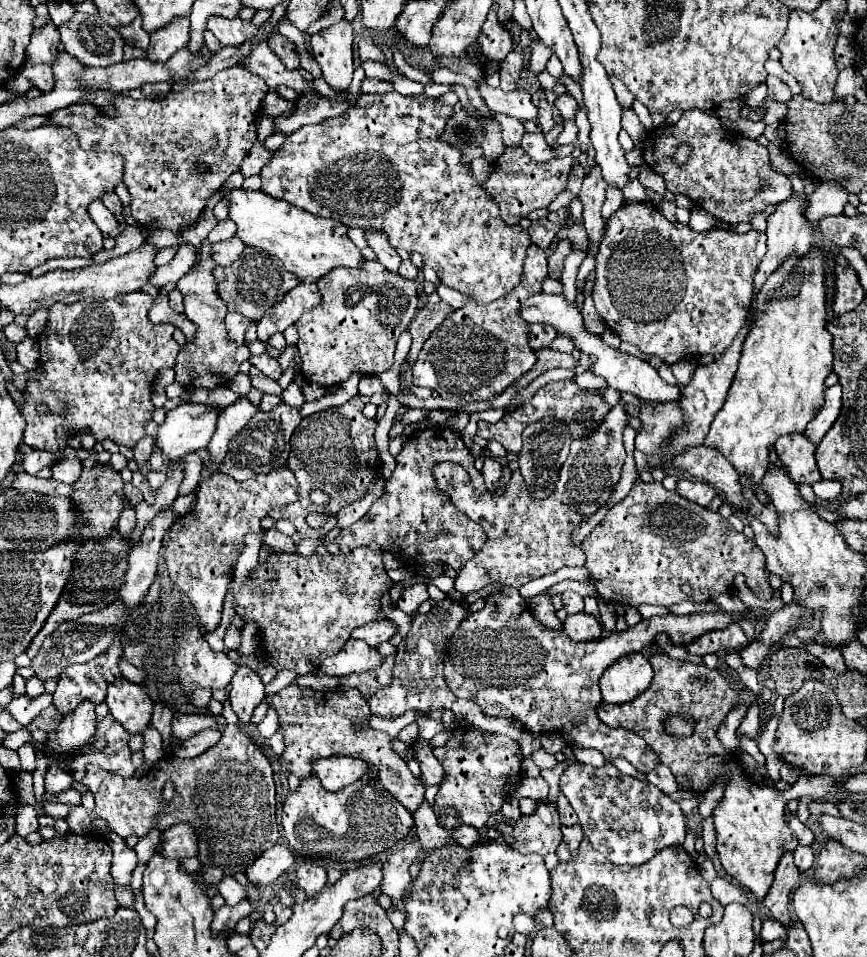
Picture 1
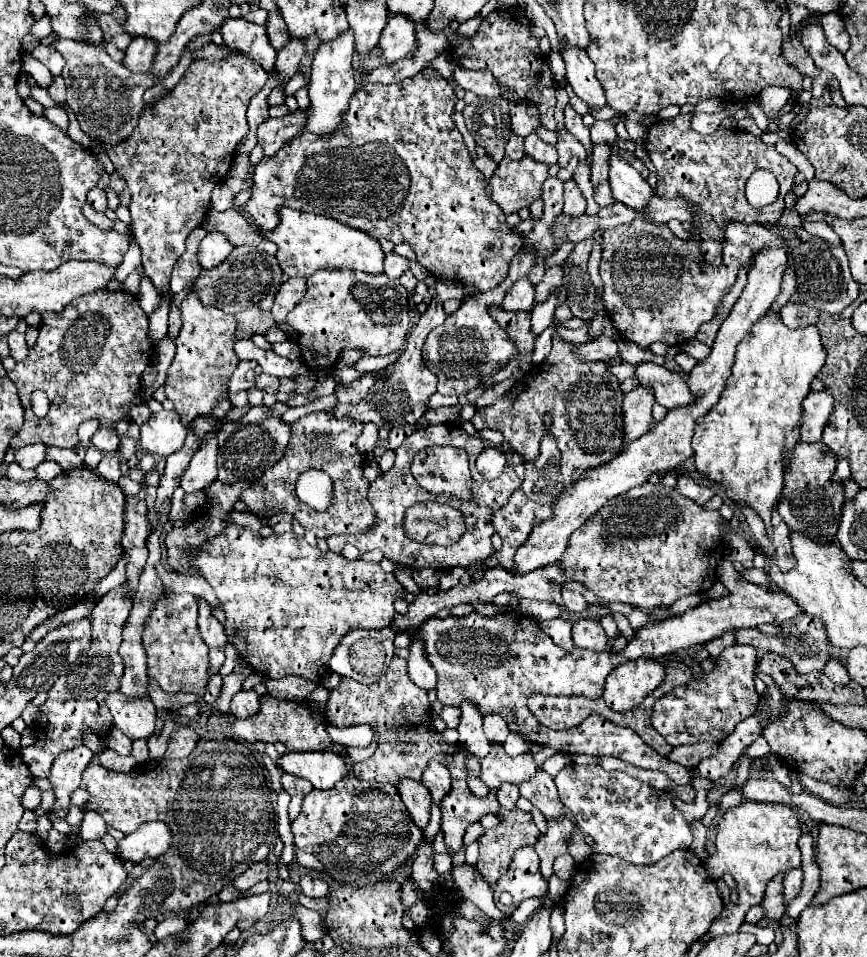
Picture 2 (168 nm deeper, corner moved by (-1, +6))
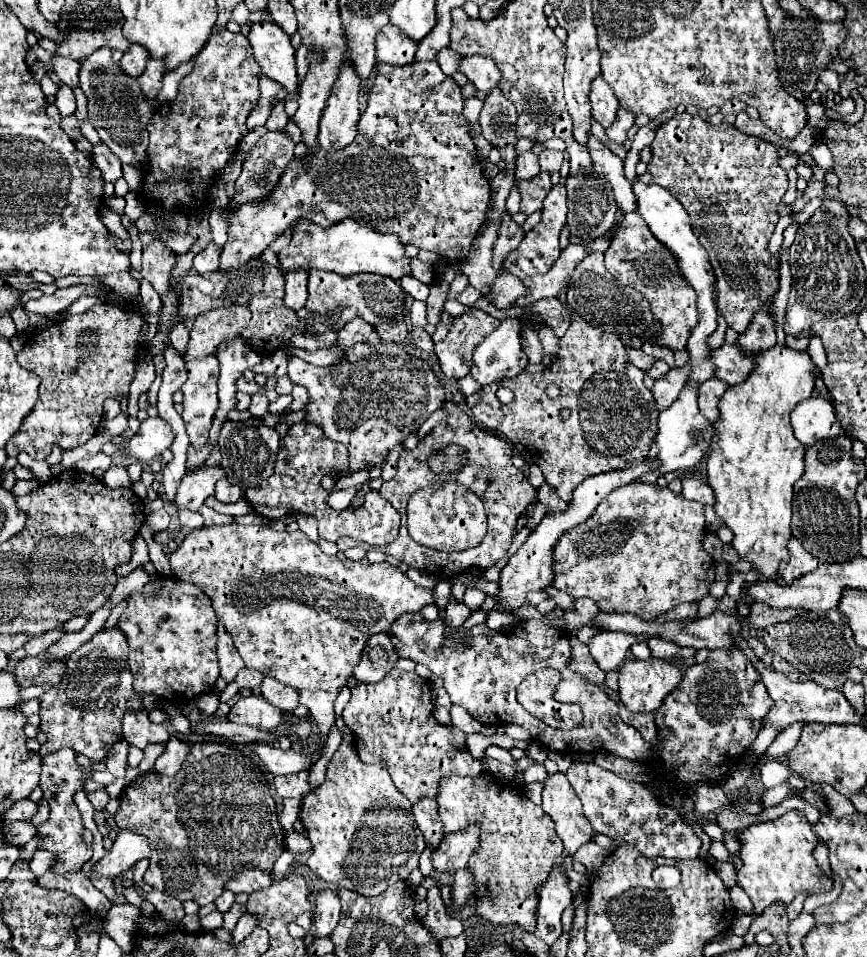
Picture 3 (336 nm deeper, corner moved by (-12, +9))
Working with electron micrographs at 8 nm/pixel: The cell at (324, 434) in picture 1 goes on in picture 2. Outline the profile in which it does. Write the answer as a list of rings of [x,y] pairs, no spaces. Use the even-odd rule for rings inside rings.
[[[316,412],[292,422],[290,428],[292,428],[292,438],[288,442],[288,448],[284,450],[282,460],[278,460],[272,468],[268,468],[268,472],[264,472],[260,480],[252,484],[252,488],[242,492],[240,500],[246,504],[248,512],[262,520],[270,520],[270,516],[278,516],[278,514],[290,514],[306,530],[314,532],[316,538],[368,532],[374,526],[376,512],[366,496],[370,482],[362,474],[364,456],[360,456],[356,450],[356,438],[362,434],[364,426],[350,418],[338,420],[328,412]],[[308,468],[322,470],[332,478],[332,486],[334,486],[332,502],[324,512],[316,512],[308,508],[296,496],[296,480]]]

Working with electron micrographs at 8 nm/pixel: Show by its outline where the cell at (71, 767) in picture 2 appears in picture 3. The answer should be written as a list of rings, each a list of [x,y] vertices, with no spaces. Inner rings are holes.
[[[59,749],[57,753],[51,753],[47,757],[43,757],[43,767],[41,767],[41,789],[43,789],[43,799],[49,803],[51,807],[51,815],[49,821],[39,825],[39,833],[43,835],[43,841],[39,843],[39,849],[47,849],[51,853],[57,855],[57,865],[55,865],[55,873],[63,875],[69,871],[77,871],[83,867],[85,861],[91,859],[91,847],[83,841],[83,821],[81,821],[81,813],[73,801],[73,795],[77,791],[83,789],[83,767],[75,761],[77,755],[73,749]]]

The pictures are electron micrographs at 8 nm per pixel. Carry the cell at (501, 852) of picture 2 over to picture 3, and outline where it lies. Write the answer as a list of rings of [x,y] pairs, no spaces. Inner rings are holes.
[[[443,777],[439,781],[439,817],[443,823],[445,833],[455,833],[459,829],[465,829],[469,823],[481,823],[481,845],[475,851],[475,857],[467,863],[467,867],[473,871],[477,881],[477,913],[497,925],[519,925],[523,931],[535,929],[535,909],[537,909],[537,891],[539,885],[549,877],[553,865],[563,855],[559,853],[559,845],[563,845],[555,833],[555,823],[551,817],[537,805],[533,805],[523,791],[513,789],[503,779],[483,779],[483,777]]]

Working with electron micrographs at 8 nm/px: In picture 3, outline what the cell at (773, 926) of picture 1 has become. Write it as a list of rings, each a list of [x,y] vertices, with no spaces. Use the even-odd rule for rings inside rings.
[[[735,885],[731,889],[731,901],[733,901],[733,905],[735,905],[737,911],[743,911],[745,915],[753,913],[753,903],[749,901],[749,897],[743,893],[743,889],[739,885]]]

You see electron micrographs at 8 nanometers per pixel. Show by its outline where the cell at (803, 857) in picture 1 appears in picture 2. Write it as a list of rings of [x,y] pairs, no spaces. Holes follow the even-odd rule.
[[[800,868],[790,870],[784,876],[784,904],[786,904],[786,908],[788,908],[788,902],[800,892],[800,886],[802,886],[802,870]]]

